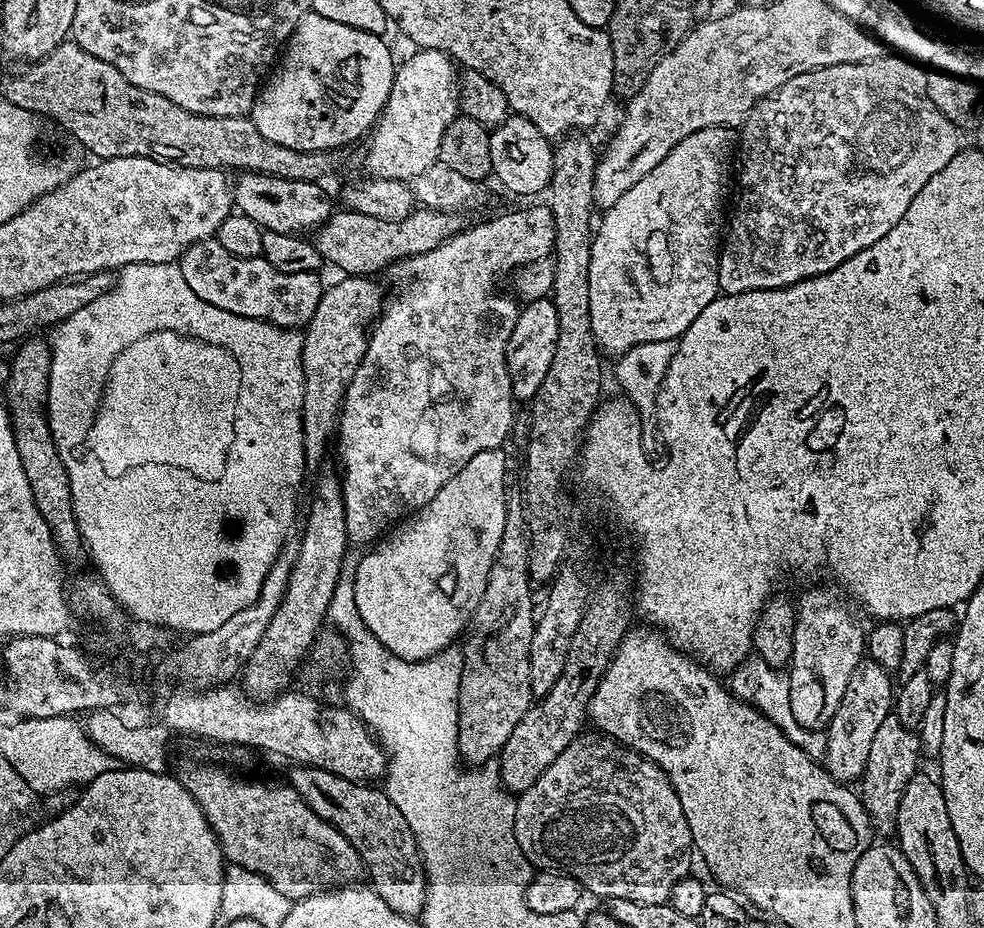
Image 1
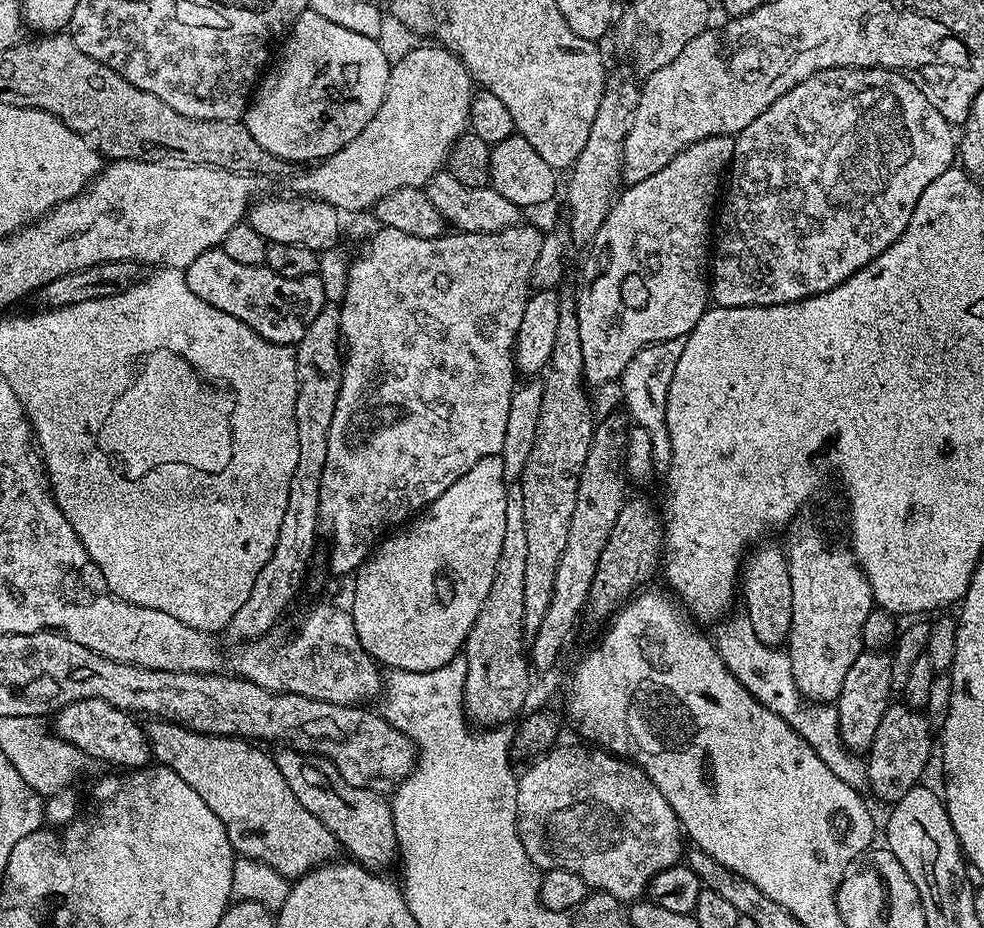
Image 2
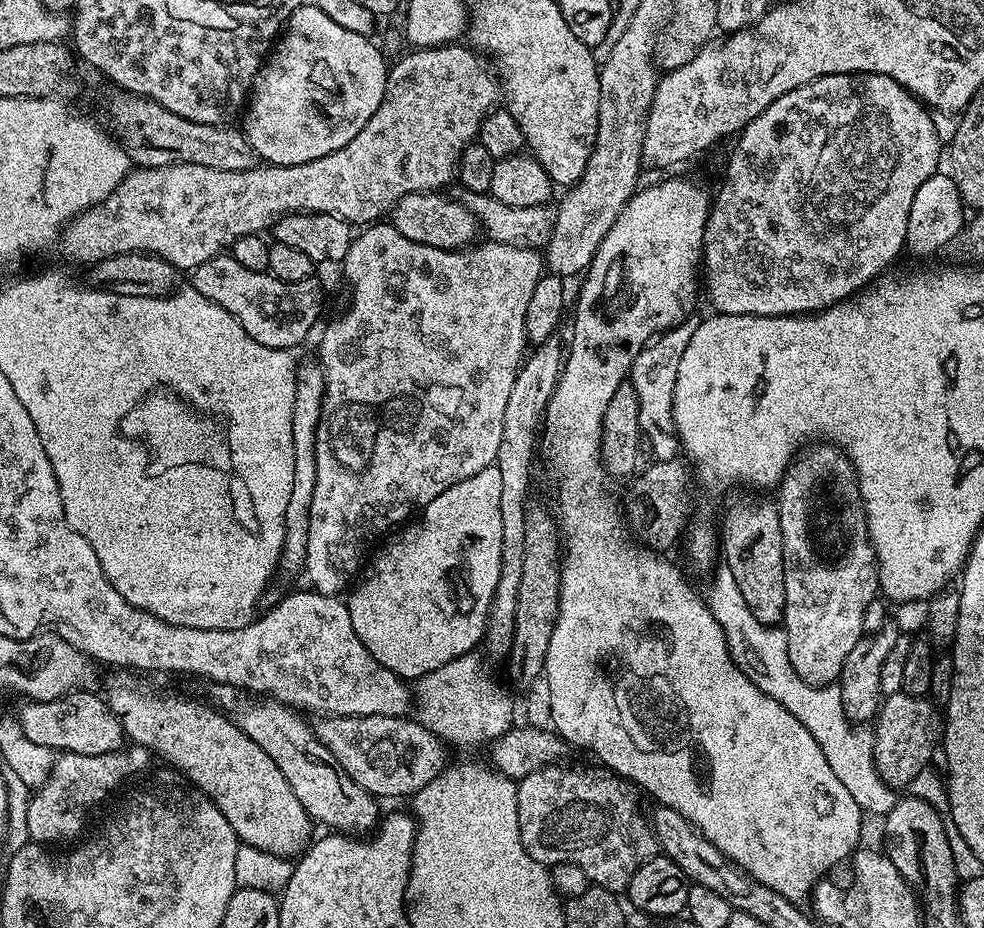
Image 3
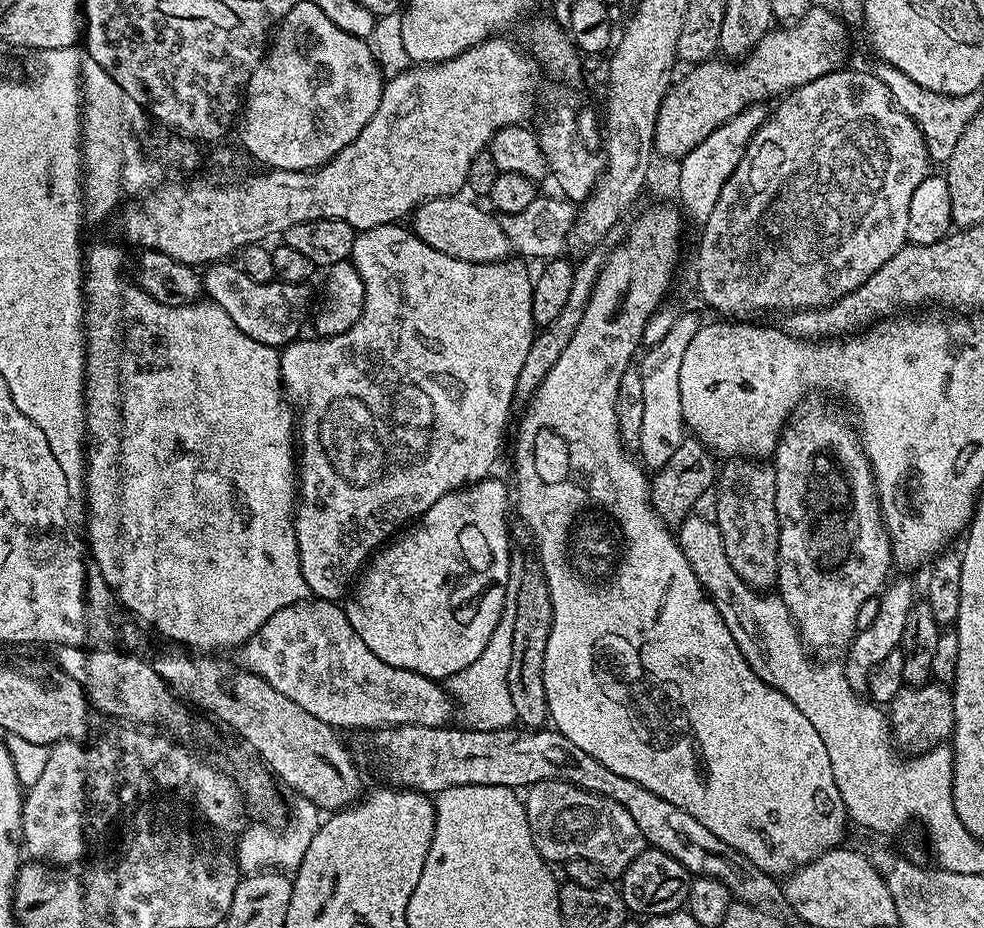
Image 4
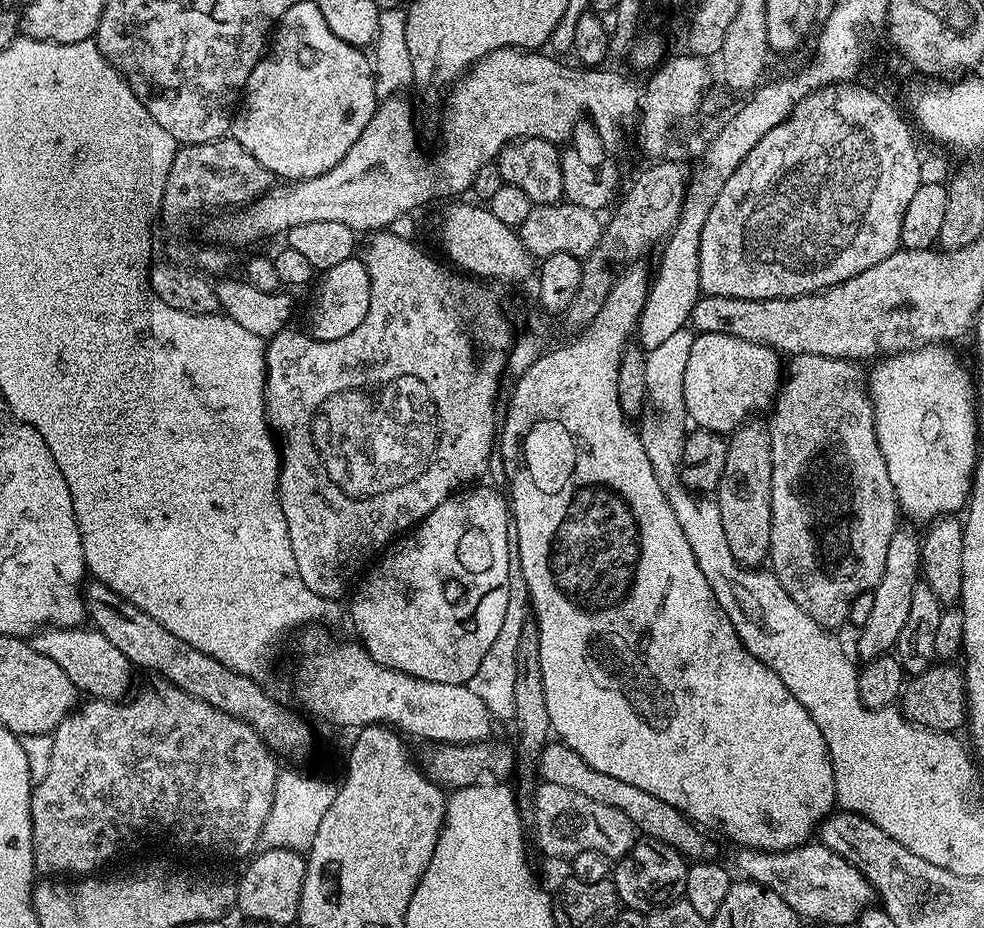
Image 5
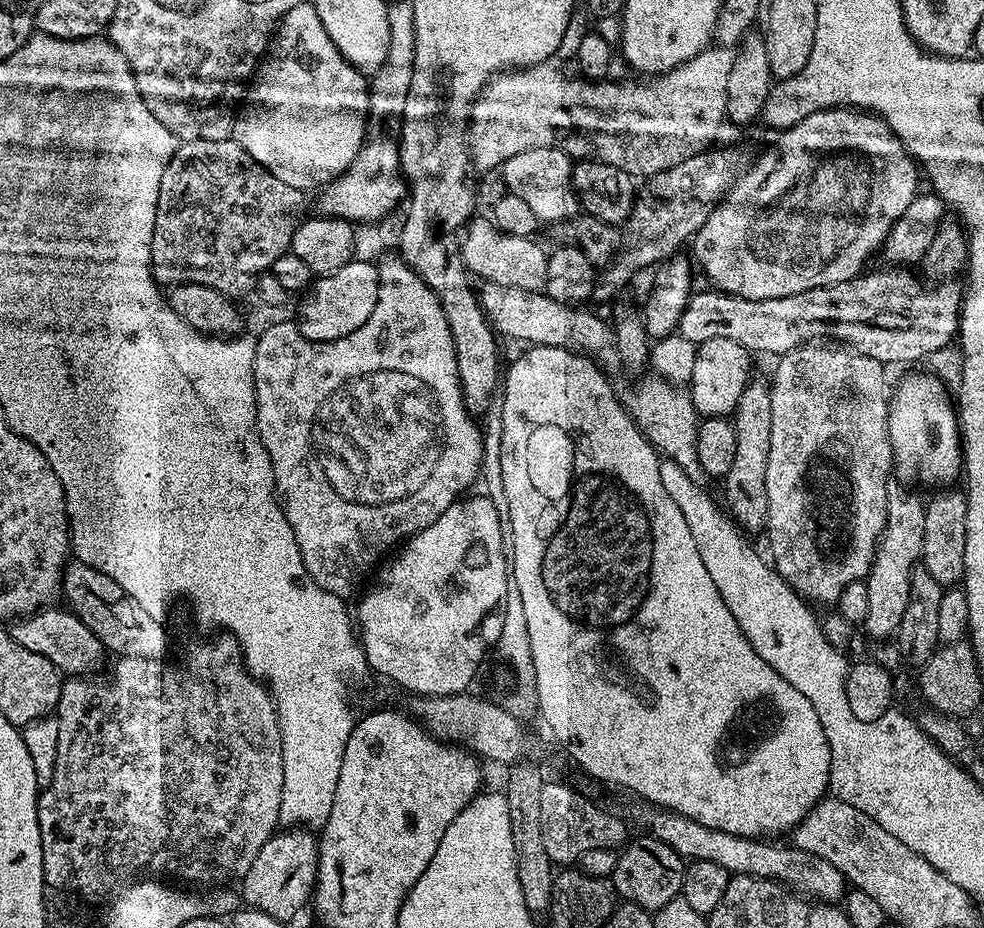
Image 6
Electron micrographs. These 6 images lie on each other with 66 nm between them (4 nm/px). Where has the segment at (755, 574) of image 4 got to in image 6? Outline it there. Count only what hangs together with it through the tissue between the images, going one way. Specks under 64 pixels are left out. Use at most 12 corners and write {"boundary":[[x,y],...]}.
{"boundary":[[749,379],[736,403],[738,443],[722,478],[731,519],[766,524],[772,385]]}

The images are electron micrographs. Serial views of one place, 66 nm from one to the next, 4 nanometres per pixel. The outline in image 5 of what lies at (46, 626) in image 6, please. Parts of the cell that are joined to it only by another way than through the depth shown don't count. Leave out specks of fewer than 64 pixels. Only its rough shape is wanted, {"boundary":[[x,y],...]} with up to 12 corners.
{"boundary":[[49,626],[35,652],[77,693],[129,695],[134,665],[95,628]]}

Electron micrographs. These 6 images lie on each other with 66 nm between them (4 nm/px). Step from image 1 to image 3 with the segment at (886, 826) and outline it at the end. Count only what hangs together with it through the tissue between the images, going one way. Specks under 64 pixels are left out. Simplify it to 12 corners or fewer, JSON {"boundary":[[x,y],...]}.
{"boundary":[[884,696],[874,720],[882,782],[907,789],[942,740],[928,696]]}

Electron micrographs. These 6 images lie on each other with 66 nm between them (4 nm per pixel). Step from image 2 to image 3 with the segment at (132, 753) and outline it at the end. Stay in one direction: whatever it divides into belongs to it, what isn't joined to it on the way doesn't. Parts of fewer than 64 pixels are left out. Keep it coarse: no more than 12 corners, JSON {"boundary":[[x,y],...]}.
{"boundary":[[103,695],[21,703],[26,738],[57,753],[125,747]]}

